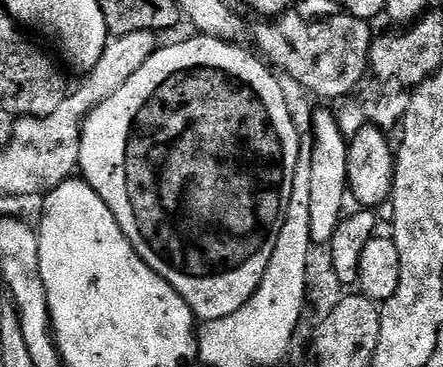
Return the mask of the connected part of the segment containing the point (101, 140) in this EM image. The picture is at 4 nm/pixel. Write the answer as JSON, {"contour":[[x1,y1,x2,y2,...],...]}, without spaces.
{"contour":[[201,34,191,37,183,44,159,47,150,55,148,62,144,62,144,66,140,66,140,70,136,70,136,74,132,74,132,78,128,78,128,82,124,82,116,94,112,94,112,98,90,111,82,123,78,167,81,179,90,184,100,198,104,198,120,230,138,251,142,261,157,276,167,280,176,294,184,298,195,317,205,322,236,314,236,310,240,310,240,306,244,306,244,302,256,294,256,286,260,286,260,278,264,278,264,270,268,270,268,261,272,259,272,250,276,250,276,238,288,210,288,198,292,198,292,174,296,174,296,158,300,154,300,129,294,125,294,116,290,113,290,104,286,101,282,84,273,76,275,73,265,59,259,58,253,51,245,52,238,48,242,46,228,40,217,40]]}

